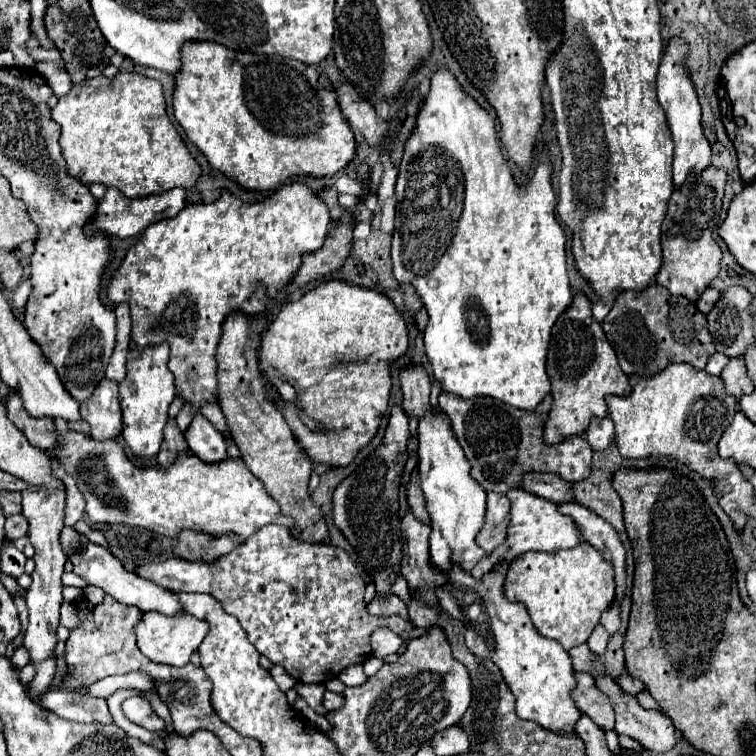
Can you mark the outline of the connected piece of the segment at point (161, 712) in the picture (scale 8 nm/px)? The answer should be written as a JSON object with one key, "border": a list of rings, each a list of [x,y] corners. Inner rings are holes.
{"border":[[[143,691],[143,692],[141,692],[141,696],[143,698],[146,698],[146,700],[148,700],[148,702],[150,702],[155,713],[158,714],[158,716],[160,716],[164,720],[165,725],[166,725],[165,732],[167,734],[175,732],[168,707],[166,706],[166,704],[164,704],[164,702],[162,702],[160,700],[158,695],[152,693],[152,692]]]}

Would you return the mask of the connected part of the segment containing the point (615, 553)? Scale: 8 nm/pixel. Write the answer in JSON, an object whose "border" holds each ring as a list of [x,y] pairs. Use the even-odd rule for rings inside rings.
{"border":[[[578,502],[560,504],[562,514],[570,514],[578,528],[584,534],[584,540],[592,544],[606,562],[614,566],[614,582],[616,582],[616,598],[614,602],[620,604],[626,592],[626,552],[618,538],[618,532],[602,518],[598,518],[592,510],[580,506]]]}

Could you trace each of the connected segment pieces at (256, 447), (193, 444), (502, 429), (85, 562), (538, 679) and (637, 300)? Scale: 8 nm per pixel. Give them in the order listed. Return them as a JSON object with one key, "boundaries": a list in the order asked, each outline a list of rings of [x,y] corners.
{"boundaries":[[[[234,312],[224,320],[222,338],[218,344],[218,404],[226,416],[232,438],[242,452],[242,462],[248,470],[266,486],[270,496],[280,502],[282,512],[294,518],[290,534],[310,544],[318,544],[330,538],[322,510],[314,506],[308,480],[312,474],[312,462],[304,454],[302,446],[294,438],[286,418],[274,406],[268,396],[266,382],[258,370],[258,348],[256,338],[252,338],[252,320],[244,318],[242,312]]],[[[196,416],[184,436],[186,436],[190,450],[202,462],[214,464],[214,462],[222,462],[224,458],[228,458],[224,436],[206,418]]],[[[440,394],[440,408],[448,414],[454,436],[462,446],[472,470],[472,478],[480,482],[486,492],[506,494],[518,488],[522,476],[528,472],[556,472],[568,482],[582,480],[582,474],[590,474],[592,448],[584,436],[574,436],[556,446],[542,442],[546,414],[518,410],[494,398],[458,398],[454,394]]],[[[64,528],[62,534],[60,534],[60,542],[64,546],[64,550],[68,552],[68,558],[70,562],[74,564],[74,572],[82,578],[86,578],[92,586],[98,586],[102,588],[106,594],[110,594],[112,598],[116,598],[120,604],[126,604],[126,606],[136,606],[140,608],[142,612],[160,612],[160,614],[166,614],[166,616],[174,616],[174,614],[186,614],[184,606],[178,602],[176,594],[172,594],[170,590],[150,582],[150,580],[144,580],[128,570],[124,570],[124,566],[102,546],[98,544],[92,544],[86,536],[78,534],[76,530],[70,530],[70,528]]],[[[502,566],[494,574],[486,574],[486,578],[476,582],[468,572],[460,570],[460,568],[450,570],[446,586],[436,590],[436,596],[440,600],[440,608],[444,612],[448,612],[450,616],[454,616],[456,620],[464,622],[468,650],[474,656],[492,658],[492,662],[502,670],[502,676],[504,676],[508,688],[516,696],[516,714],[518,714],[518,718],[536,722],[538,726],[542,726],[546,730],[574,732],[574,724],[578,722],[578,718],[582,714],[580,714],[580,710],[576,708],[576,704],[572,700],[572,690],[576,686],[572,660],[570,660],[568,652],[562,650],[562,646],[558,646],[558,642],[554,642],[550,638],[542,638],[538,634],[538,630],[534,630],[534,624],[530,622],[530,616],[526,614],[526,608],[522,608],[520,604],[506,602],[506,598],[504,598],[504,578],[506,576],[504,574],[506,574],[506,566]]],[[[652,284],[648,286],[644,292],[624,292],[612,306],[612,310],[608,312],[608,316],[602,322],[602,328],[606,332],[608,342],[612,344],[616,356],[618,356],[618,364],[620,368],[630,376],[642,376],[642,378],[652,378],[654,374],[662,372],[666,366],[674,364],[674,362],[686,362],[690,364],[694,370],[704,370],[706,362],[710,360],[710,354],[714,354],[714,342],[708,334],[708,322],[706,316],[702,312],[698,312],[696,304],[692,304],[690,300],[682,298],[682,296],[672,296],[664,286],[660,284]]]]}

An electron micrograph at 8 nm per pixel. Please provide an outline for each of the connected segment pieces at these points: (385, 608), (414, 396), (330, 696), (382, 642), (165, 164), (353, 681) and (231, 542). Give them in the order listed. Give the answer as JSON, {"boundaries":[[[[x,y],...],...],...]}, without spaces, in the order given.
{"boundaries":[[[[376,596],[372,600],[372,604],[368,604],[368,612],[374,614],[374,616],[382,616],[382,618],[388,618],[388,616],[400,616],[404,620],[408,620],[408,610],[406,610],[406,604],[398,598],[398,596],[388,596],[388,598],[382,598],[382,596]]],[[[422,366],[404,370],[400,374],[400,384],[402,384],[402,392],[404,392],[404,402],[402,402],[402,410],[406,416],[412,418],[422,418],[422,414],[430,412],[430,380],[428,374]]],[[[326,692],[326,694],[324,694],[324,698],[322,698],[322,706],[324,706],[326,710],[338,710],[342,704],[344,704],[344,698],[342,698],[342,694]]],[[[390,628],[374,630],[370,636],[370,642],[372,642],[372,654],[376,658],[384,658],[400,650],[400,636],[396,636]]],[[[120,72],[112,80],[98,76],[74,84],[52,108],[52,118],[62,128],[60,146],[68,162],[68,174],[82,184],[100,182],[106,188],[118,188],[126,198],[144,198],[172,188],[190,190],[202,176],[200,164],[166,116],[158,80]]],[[[358,664],[358,666],[348,666],[340,676],[338,676],[346,686],[360,686],[360,684],[364,684],[368,678],[366,678],[366,674],[364,674],[364,670],[362,670],[362,664]]],[[[184,532],[178,540],[172,542],[174,556],[184,560],[200,560],[206,564],[222,558],[240,544],[244,542],[238,542],[238,538],[210,538],[208,534],[198,532]]]]}

